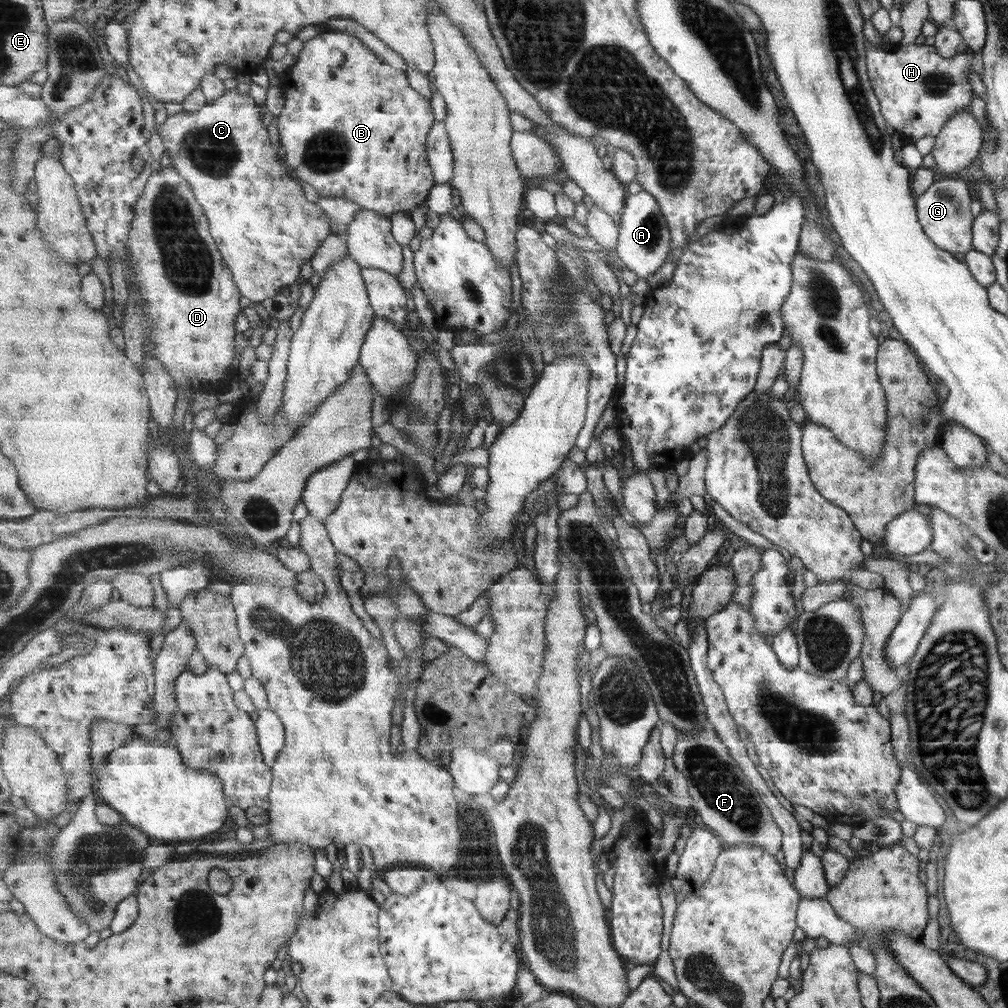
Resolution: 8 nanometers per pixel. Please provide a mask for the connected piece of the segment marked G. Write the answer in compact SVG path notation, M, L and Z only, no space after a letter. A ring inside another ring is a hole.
M943 179L932 183L916 196L916 217L921 230L936 247L948 253L965 254L972 249L971 224L973 216L969 211L971 198L965 182L958 179Z

